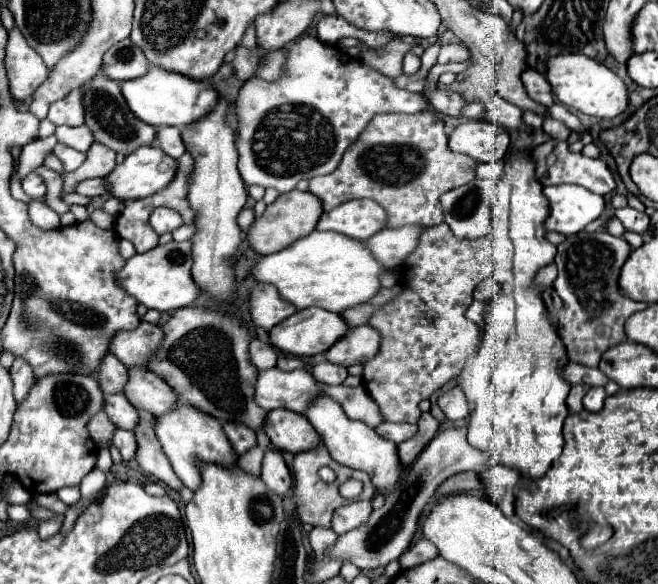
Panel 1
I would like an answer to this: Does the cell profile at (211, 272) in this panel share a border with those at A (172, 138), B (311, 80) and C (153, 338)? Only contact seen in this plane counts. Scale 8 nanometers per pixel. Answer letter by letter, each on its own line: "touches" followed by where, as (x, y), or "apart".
A: touches (183, 141)
B: touches (238, 163)
C: apart

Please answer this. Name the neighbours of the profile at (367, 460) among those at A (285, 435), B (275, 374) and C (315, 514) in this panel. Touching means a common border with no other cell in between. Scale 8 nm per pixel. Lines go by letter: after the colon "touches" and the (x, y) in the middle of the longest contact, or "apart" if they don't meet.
A: touches (313, 428)
B: touches (311, 402)
C: touches (351, 467)

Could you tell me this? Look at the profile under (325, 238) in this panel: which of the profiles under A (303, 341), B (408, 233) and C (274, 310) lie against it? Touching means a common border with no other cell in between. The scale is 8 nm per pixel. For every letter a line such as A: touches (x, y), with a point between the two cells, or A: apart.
A: touches (319, 307)
B: touches (374, 256)
C: touches (279, 293)

